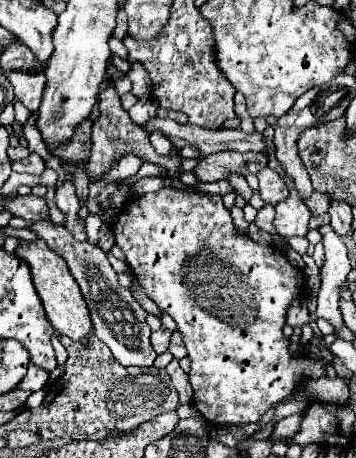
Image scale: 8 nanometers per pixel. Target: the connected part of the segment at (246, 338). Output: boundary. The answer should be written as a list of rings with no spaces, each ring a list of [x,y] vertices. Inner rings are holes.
[[[164,186],[158,192],[152,194],[142,194],[136,196],[130,204],[128,204],[128,212],[120,212],[120,228],[112,228],[114,230],[114,240],[116,246],[120,246],[126,254],[126,262],[130,264],[130,270],[136,274],[136,278],[140,280],[140,284],[144,286],[146,294],[158,304],[158,308],[166,314],[170,314],[176,322],[176,326],[180,328],[182,336],[184,336],[184,344],[188,350],[188,358],[192,362],[192,370],[190,370],[190,386],[194,390],[194,406],[198,408],[198,412],[212,424],[244,424],[244,422],[258,422],[260,416],[276,402],[284,400],[294,388],[296,384],[300,384],[304,378],[322,378],[326,372],[322,368],[322,360],[318,362],[292,362],[294,356],[288,354],[288,340],[282,334],[282,328],[286,324],[286,312],[290,308],[290,304],[300,296],[304,296],[304,274],[300,278],[300,270],[296,266],[292,266],[286,256],[276,248],[276,246],[262,246],[258,242],[254,242],[250,236],[242,236],[230,218],[230,212],[224,208],[222,198],[220,196],[190,196],[184,190],[172,188],[172,186]]]

